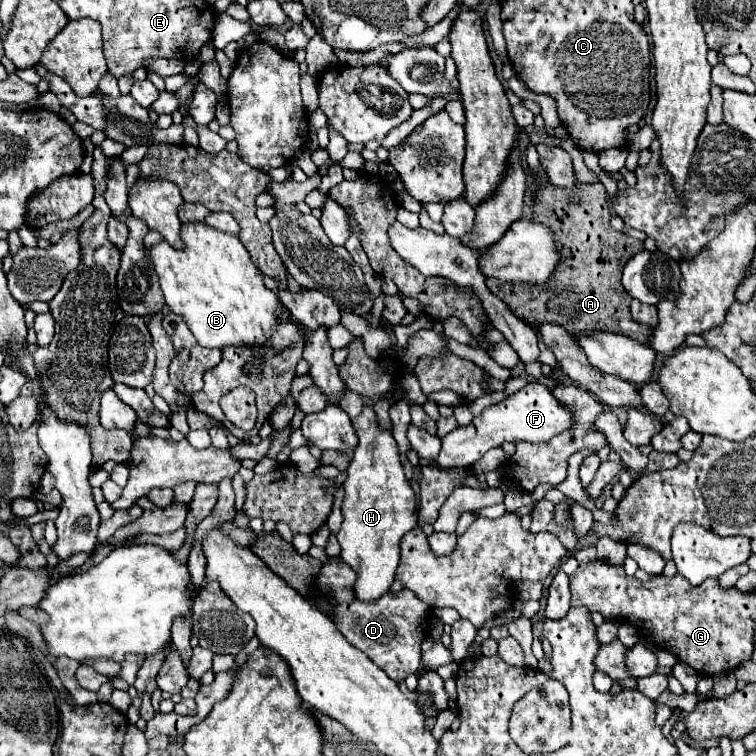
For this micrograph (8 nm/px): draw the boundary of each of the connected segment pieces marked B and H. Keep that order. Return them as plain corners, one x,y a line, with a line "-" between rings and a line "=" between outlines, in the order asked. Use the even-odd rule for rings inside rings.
183,223
181,241
185,243
183,249
173,249
167,241
159,241
153,247
145,247
145,253
155,267
155,275
161,283
167,305
171,307
173,313
185,317
185,321
199,345
223,349
227,345
241,345
241,343
253,345
253,343
269,341
275,349
285,349
301,337
307,339
307,335
299,333
295,321
289,319
287,309
283,309
283,305
279,305
279,299
275,297
275,293
265,287
259,267
251,261
247,249
239,241
239,237
235,237
233,233
217,231
215,227
211,227
207,223
=
365,405
361,415
353,419
353,427
359,437
359,445
353,451
353,459
347,467
347,479
343,483
345,499
343,499
343,525
337,533
341,545
341,559
357,571
355,595
359,601
373,601
385,595
395,581
395,569
399,565
399,541
401,537
417,525
417,497
411,489
409,481
403,475
403,465
399,457
397,443
391,431
385,431
377,425
377,415
373,407

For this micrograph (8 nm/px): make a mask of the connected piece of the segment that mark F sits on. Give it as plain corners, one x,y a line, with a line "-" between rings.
529,383
521,391
509,395
505,401
487,407
479,417
473,419
469,427
457,427
441,439
441,451
433,459
435,465
441,469
449,467
471,467
479,461
489,449
501,447
505,441
529,441
529,443
543,443
551,439
555,433
569,429
573,421
573,413
563,409
559,401
555,401
551,389
541,383

